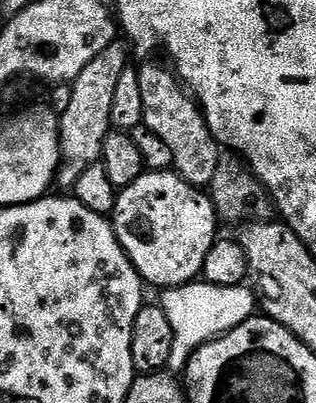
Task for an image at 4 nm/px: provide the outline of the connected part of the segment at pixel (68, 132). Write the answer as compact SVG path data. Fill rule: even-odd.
M115 42L103 50L87 66L83 66L83 74L79 74L71 81L71 103L66 113L59 116L61 125L61 161L57 167L55 184L58 189L71 190L75 182L79 182L83 170L87 166L98 163L103 150L103 142L111 131L111 102L115 98L115 90L119 87L119 77L123 70L130 67L130 53L125 53L126 45Z

